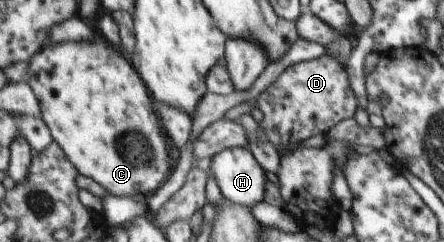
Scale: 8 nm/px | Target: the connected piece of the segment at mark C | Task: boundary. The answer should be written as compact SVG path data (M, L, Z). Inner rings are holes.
M95 36L95 40L87 40L87 42L63 42L63 44L55 44L55 46L46 46L40 49L32 56L29 64L29 72L27 72L27 83L33 93L37 102L39 102L41 110L41 118L51 132L53 141L59 146L60 150L65 154L65 157L71 162L73 168L79 172L81 176L93 178L93 182L97 182L99 186L103 186L109 195L117 197L131 197L145 196L148 192L157 190L161 184L165 183L168 175L171 172L173 162L169 158L167 152L167 144L165 136L161 132L159 126L159 118L157 118L155 110L155 102L153 101L144 81L139 77L139 74L131 66L128 56L121 53L116 48L113 48L101 36Z

